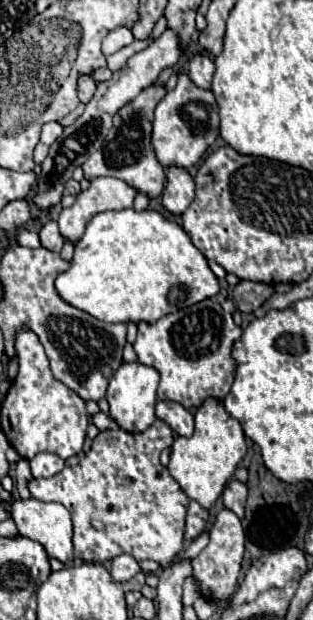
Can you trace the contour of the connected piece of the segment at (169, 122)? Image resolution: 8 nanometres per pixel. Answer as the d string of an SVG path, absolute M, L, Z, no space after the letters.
M179 74L177 86L165 94L155 108L153 120L153 148L159 162L167 168L171 164L181 168L195 166L207 148L219 136L219 108L211 90L197 88L187 74Z

